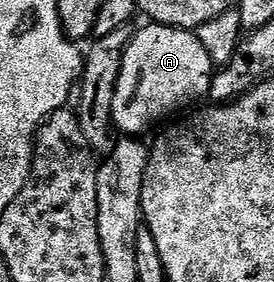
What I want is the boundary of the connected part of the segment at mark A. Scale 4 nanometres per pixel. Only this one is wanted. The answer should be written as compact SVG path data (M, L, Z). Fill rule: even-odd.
M151 22L145 25L128 42L122 70L118 74L118 86L114 90L112 122L128 138L143 137L143 132L154 127L159 120L175 117L185 111L183 108L187 104L205 99L214 75L210 54L206 54L206 46L198 42L195 31Z

